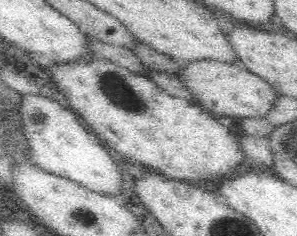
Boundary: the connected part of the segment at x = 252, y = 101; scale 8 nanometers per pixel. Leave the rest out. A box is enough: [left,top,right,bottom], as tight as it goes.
[180,61,280,123]

